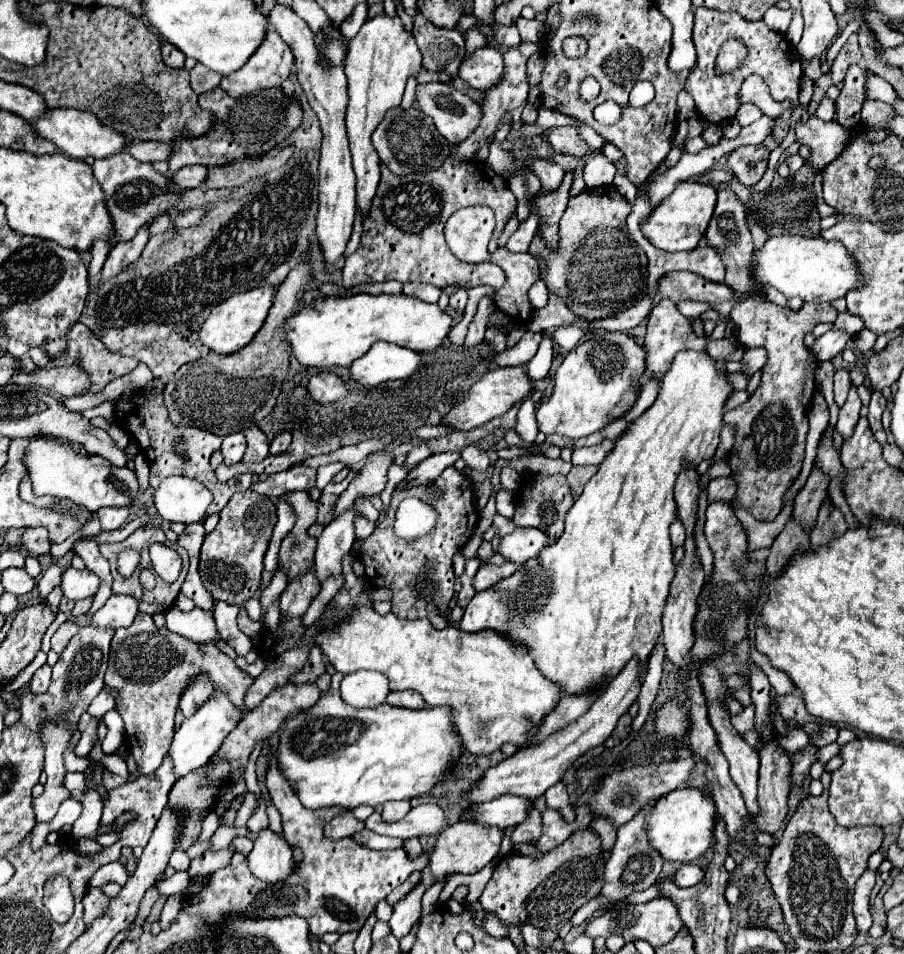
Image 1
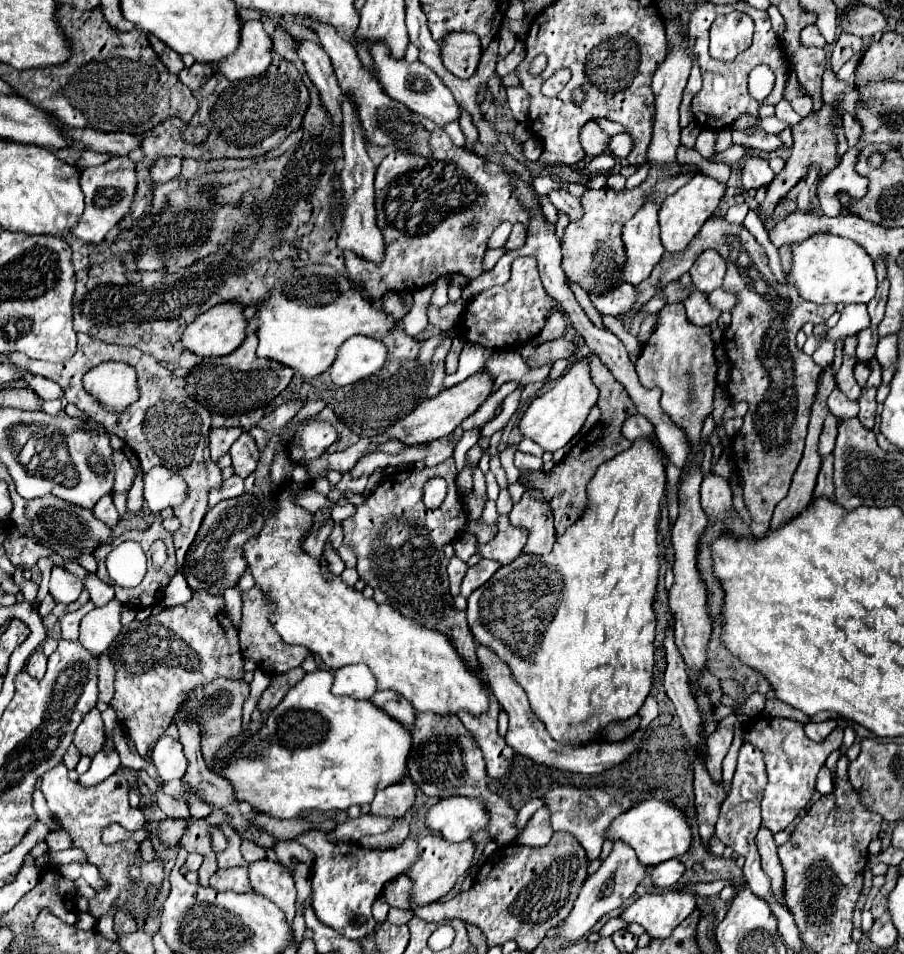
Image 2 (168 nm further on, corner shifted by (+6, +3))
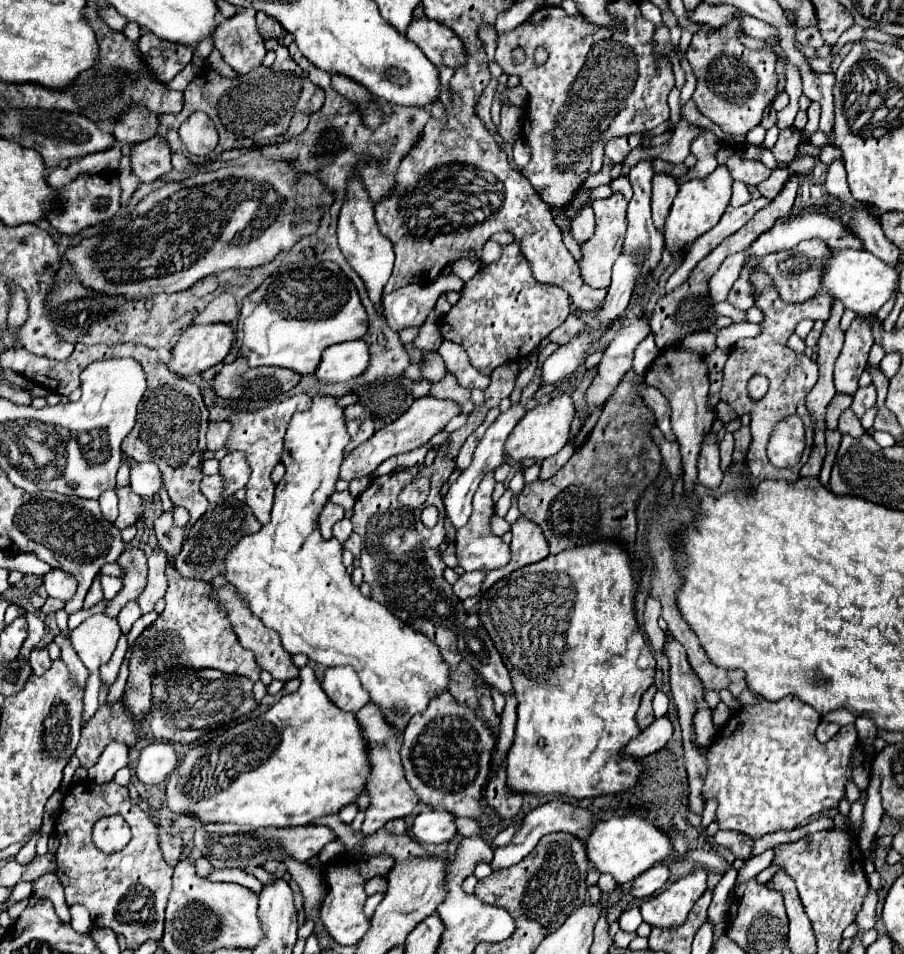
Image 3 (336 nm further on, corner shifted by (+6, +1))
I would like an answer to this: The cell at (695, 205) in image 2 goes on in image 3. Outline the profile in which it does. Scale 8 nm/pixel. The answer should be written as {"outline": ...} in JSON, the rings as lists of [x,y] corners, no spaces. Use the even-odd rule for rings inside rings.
{"outline":[[[717,166],[715,172],[711,172],[707,178],[685,182],[679,188],[673,208],[665,222],[665,246],[671,252],[681,252],[681,248],[689,246],[693,240],[703,236],[707,230],[711,230],[721,220],[731,200],[731,184],[733,184],[733,178],[727,166]]]}

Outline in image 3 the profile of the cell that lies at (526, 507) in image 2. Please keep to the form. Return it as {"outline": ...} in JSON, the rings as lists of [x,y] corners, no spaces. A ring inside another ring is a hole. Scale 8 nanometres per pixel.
{"outline":[[[519,518],[513,528],[513,540],[511,540],[511,562],[505,568],[499,570],[491,570],[487,572],[485,580],[483,580],[483,592],[487,592],[497,580],[509,576],[513,570],[519,570],[527,564],[539,562],[549,554],[549,544],[541,532],[541,528],[537,528],[537,524],[531,524],[527,518]]]}

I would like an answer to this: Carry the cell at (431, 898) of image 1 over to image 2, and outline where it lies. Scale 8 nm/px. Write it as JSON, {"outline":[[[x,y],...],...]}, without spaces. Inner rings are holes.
{"outline":[[[390,908],[388,916],[384,922],[391,922],[391,924],[407,924],[407,922],[414,916],[412,910],[399,910],[397,908]]]}

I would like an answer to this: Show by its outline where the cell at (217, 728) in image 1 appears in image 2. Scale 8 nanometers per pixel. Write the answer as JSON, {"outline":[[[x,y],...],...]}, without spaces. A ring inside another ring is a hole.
{"outline":[[[161,736],[151,750],[151,760],[157,766],[161,780],[169,782],[175,778],[183,778],[189,762],[183,756],[183,746],[177,738]]]}

